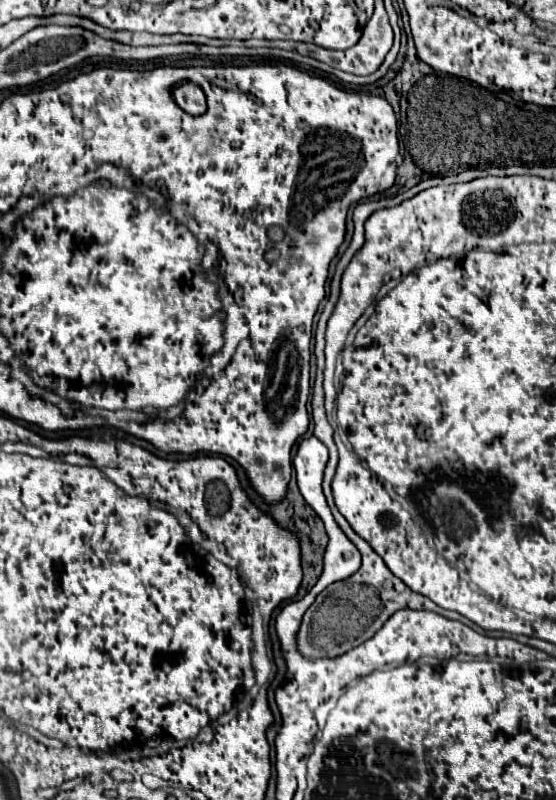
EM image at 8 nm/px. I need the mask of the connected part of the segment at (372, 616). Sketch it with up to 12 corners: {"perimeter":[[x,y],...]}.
{"perimeter":[[385,564],[361,566],[309,606],[307,658],[343,654],[397,610],[441,610]]}

